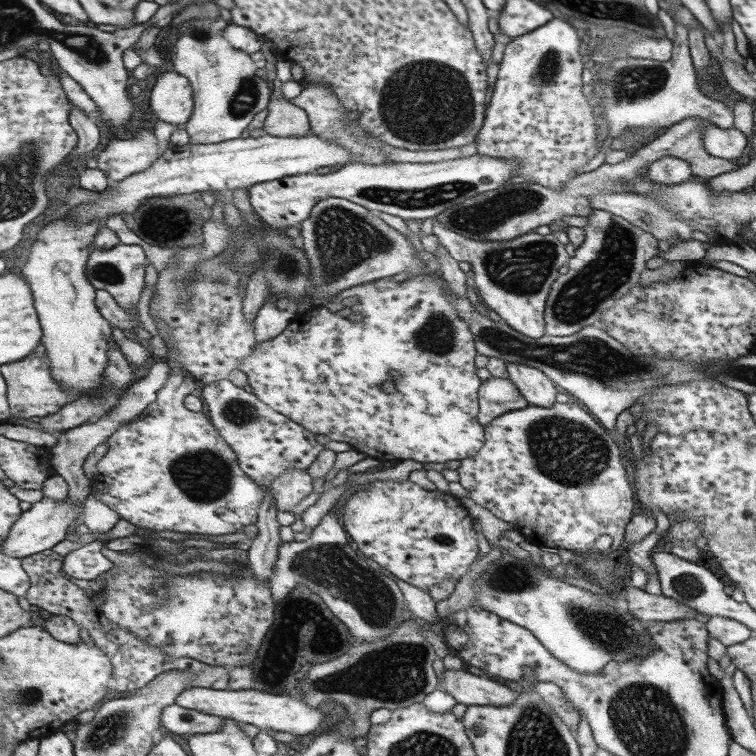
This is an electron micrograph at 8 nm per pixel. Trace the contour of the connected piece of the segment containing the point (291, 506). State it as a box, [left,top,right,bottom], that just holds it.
[271,468,314,513]

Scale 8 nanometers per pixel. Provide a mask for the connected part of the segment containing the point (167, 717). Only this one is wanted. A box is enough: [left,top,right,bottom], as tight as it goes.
[163,703,228,734]

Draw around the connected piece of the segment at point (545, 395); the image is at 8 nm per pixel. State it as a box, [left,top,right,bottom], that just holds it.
[509,363,559,407]

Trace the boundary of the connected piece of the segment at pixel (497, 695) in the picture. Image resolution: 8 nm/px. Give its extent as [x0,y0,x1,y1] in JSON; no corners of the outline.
[441,670,518,707]

